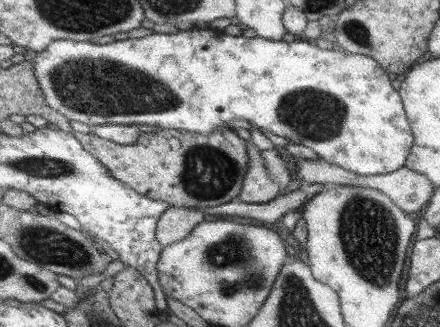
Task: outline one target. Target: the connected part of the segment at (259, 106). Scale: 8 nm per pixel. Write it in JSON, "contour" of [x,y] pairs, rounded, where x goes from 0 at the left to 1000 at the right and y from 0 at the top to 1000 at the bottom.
{"contour":[[[477,83],[466,89],[432,86],[393,107],[348,101],[318,119],[286,119],[259,131],[218,135],[205,125],[132,122],[109,141],[105,156],[84,162],[75,187],[75,220],[86,232],[102,284],[107,318],[161,364],[182,370],[207,388],[232,379],[268,382],[350,382],[359,391],[427,398],[477,413],[502,388],[518,385],[525,370],[550,364],[577,376],[593,401],[645,419],[670,440],[702,446],[705,456],[750,502],[770,505],[782,517],[823,538],[859,538],[884,532],[923,505],[943,434],[939,391],[932,376],[911,284],[891,266],[891,242],[882,220],[848,177],[818,162],[791,162],[770,153],[730,150],[709,125],[673,116],[664,128],[611,122],[591,110],[575,116],[514,107],[500,92]]]}

